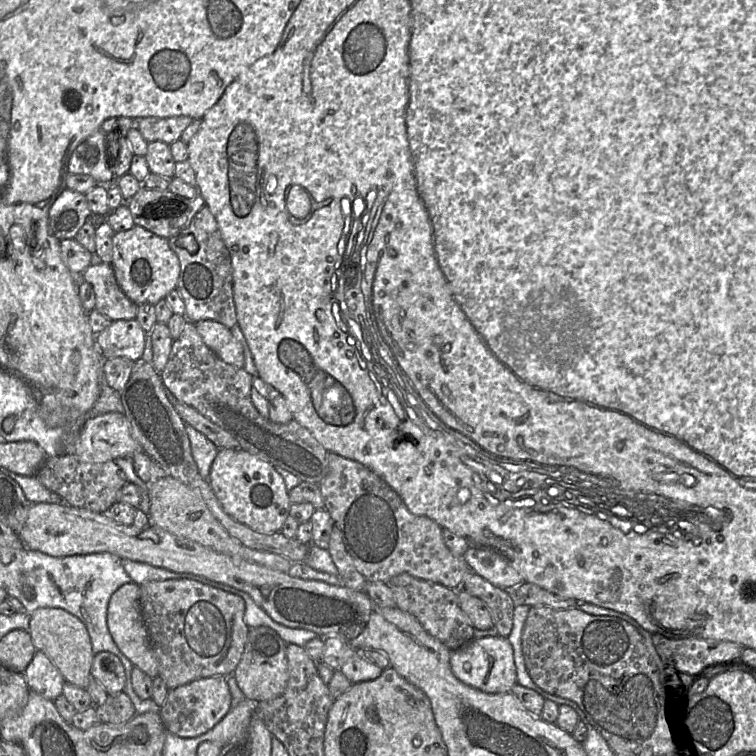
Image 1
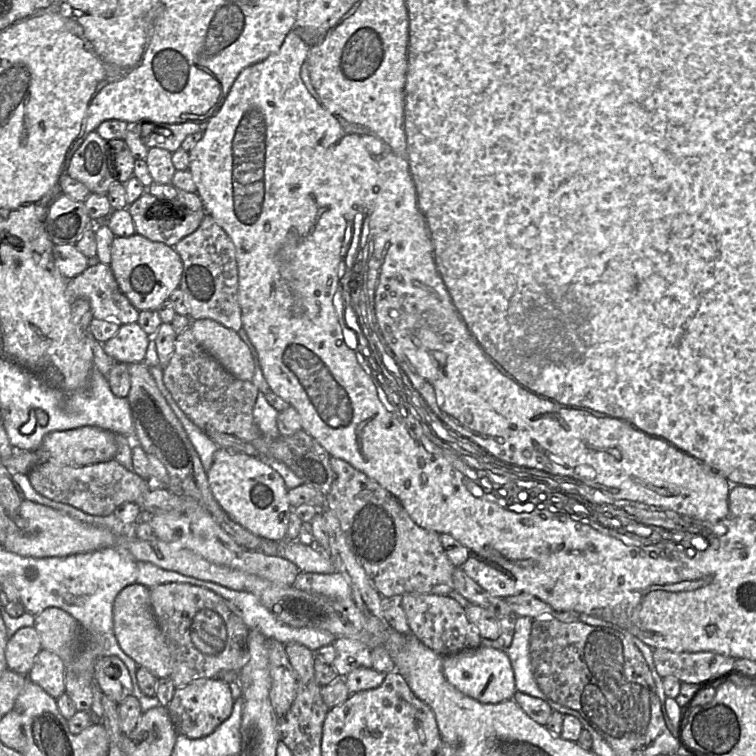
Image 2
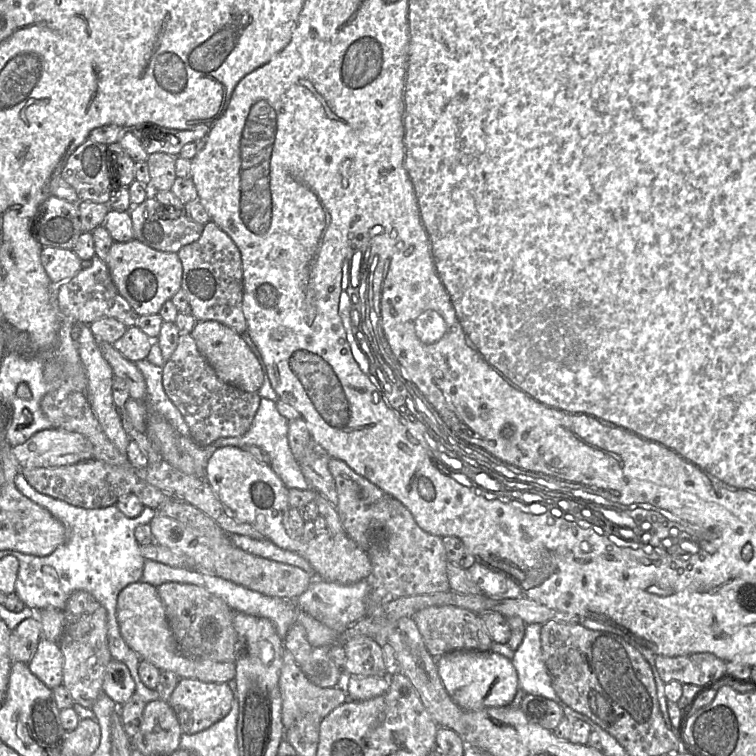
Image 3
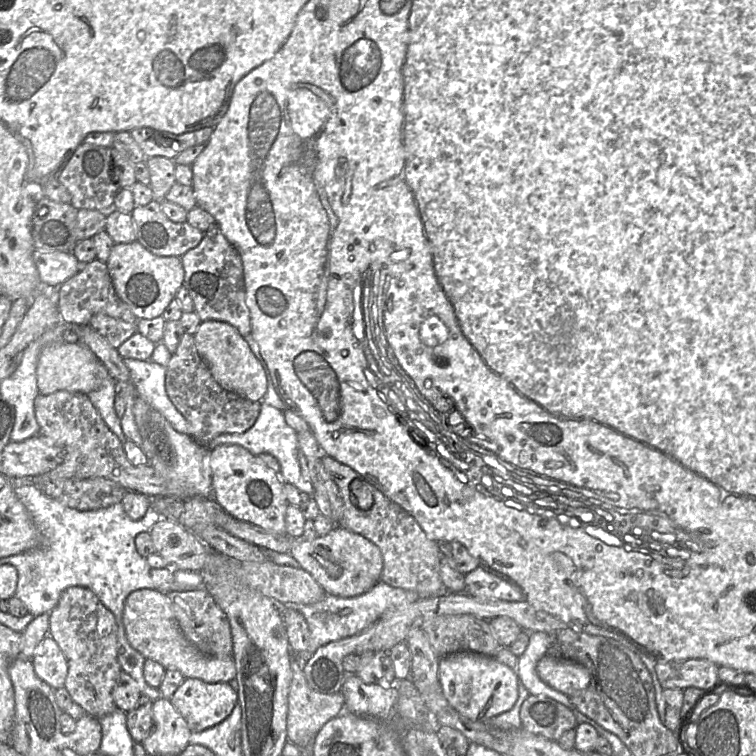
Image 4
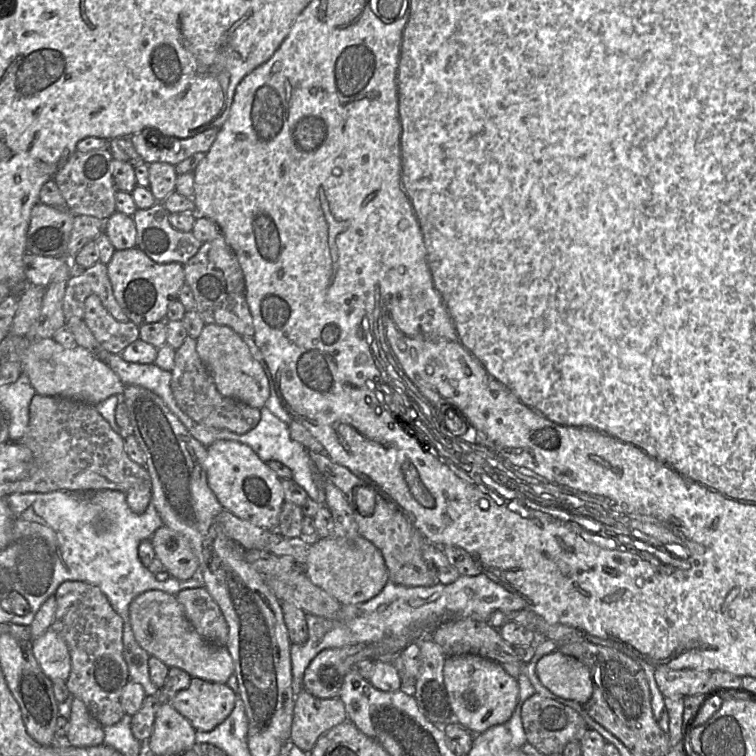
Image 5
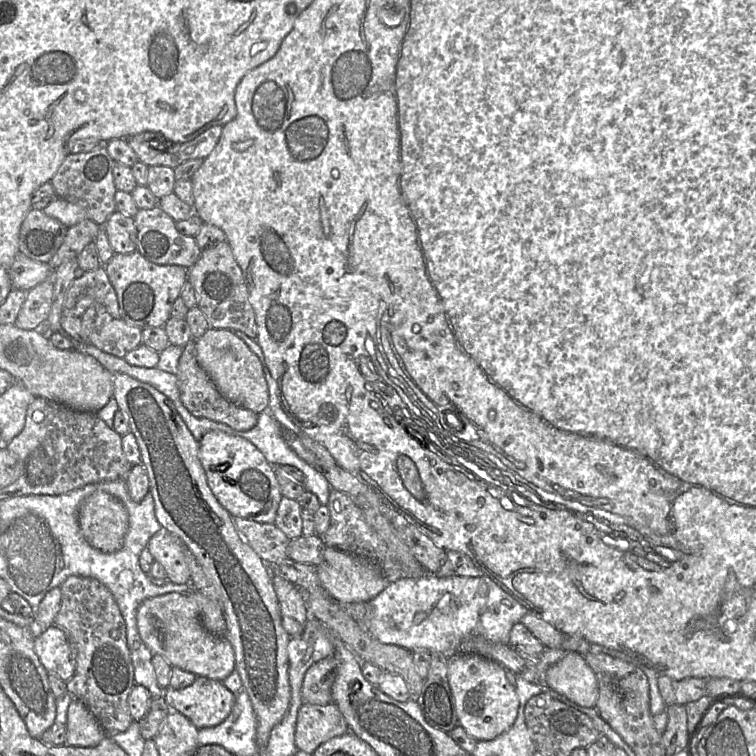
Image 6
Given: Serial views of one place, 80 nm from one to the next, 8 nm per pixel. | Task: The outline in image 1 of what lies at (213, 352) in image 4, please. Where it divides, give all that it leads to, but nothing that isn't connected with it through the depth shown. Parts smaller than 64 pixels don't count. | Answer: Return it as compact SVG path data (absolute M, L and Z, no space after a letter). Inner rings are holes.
M200 320L195 326L204 343L217 356L228 364L244 368L243 347L228 327L215 320Z

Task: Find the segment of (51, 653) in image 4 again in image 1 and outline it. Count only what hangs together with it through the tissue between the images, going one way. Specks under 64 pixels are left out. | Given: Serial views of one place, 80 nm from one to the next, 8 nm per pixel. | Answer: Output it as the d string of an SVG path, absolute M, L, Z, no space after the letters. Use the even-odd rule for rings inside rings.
M36 651L23 672L32 692L54 701L62 694L65 679L54 663L41 651Z

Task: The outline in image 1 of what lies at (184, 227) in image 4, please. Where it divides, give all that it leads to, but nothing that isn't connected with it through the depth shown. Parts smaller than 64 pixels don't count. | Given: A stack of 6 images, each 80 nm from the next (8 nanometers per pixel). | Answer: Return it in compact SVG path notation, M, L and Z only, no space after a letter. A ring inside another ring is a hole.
M142 185L125 204L132 214L135 225L162 238L170 239L178 236L180 231L189 225L195 214L205 205L205 201L198 193L191 200L177 202L172 197L159 197L157 190Z

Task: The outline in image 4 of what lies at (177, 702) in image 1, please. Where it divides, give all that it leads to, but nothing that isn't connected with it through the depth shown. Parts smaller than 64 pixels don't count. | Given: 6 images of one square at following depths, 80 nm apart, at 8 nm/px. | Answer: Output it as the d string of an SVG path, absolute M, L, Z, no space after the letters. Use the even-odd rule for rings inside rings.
M185 678L169 701L185 719L191 732L200 732L222 722L238 702L237 692L228 682L206 683L197 678Z

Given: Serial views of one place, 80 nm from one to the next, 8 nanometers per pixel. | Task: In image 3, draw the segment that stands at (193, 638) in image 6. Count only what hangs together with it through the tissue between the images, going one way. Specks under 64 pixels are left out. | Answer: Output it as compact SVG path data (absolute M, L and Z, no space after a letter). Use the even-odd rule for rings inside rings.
M137 581L124 587L117 596L116 619L120 634L126 644L141 659L152 663L160 671L171 671L179 678L194 678L202 682L227 683L235 678L234 662L194 659L179 651L157 589L151 584Z

